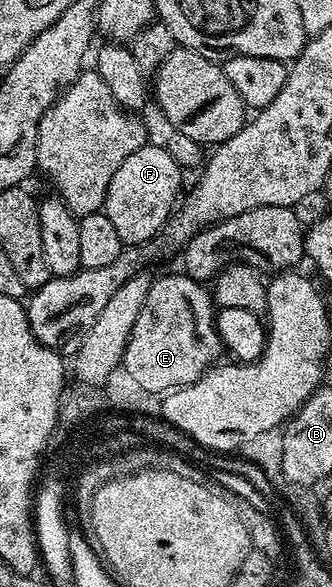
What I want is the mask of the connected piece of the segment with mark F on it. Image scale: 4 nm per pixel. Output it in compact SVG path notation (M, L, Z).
M155 143L143 145L141 149L134 151L134 155L126 158L122 167L114 171L114 179L110 179L110 187L106 187L102 211L110 219L110 223L114 223L125 245L151 241L154 234L163 229L174 213L172 200L181 196L180 176L181 167L174 163L174 159L170 159L168 148Z

